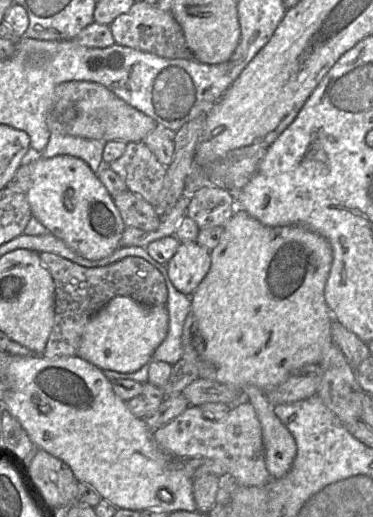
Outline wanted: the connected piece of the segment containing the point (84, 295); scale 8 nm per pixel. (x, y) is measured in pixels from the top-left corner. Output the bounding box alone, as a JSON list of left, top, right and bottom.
[39,252,168,356]

